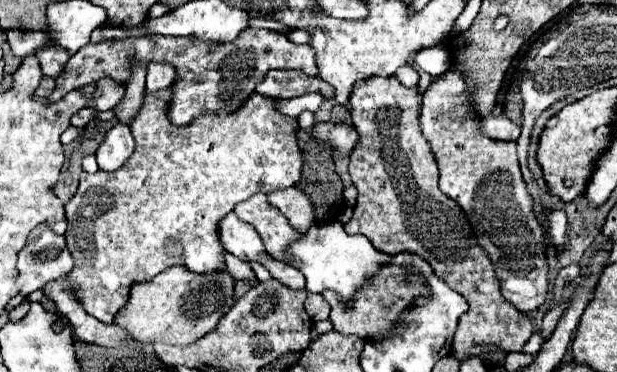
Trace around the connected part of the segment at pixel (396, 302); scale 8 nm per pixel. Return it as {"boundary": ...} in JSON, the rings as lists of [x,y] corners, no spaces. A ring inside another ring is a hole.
{"boundary":[[[388,266],[388,268],[380,270],[376,274],[376,278],[370,284],[366,284],[360,290],[360,294],[352,300],[350,310],[344,308],[344,304],[338,300],[338,296],[334,292],[324,292],[324,298],[328,300],[328,304],[332,306],[332,312],[334,312],[334,318],[330,318],[332,324],[334,324],[334,330],[338,330],[340,334],[356,334],[360,338],[370,338],[370,336],[376,336],[376,334],[390,332],[390,328],[398,320],[400,312],[412,304],[412,298],[426,292],[424,278],[414,276],[406,282],[404,274],[406,272],[396,268],[396,266]]]}

